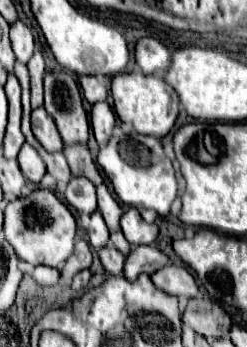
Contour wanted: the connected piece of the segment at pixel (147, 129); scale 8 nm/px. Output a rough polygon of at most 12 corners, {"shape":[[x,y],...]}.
{"shape":[[159,75],[113,77],[115,113],[139,133],[165,137],[179,99]]}

